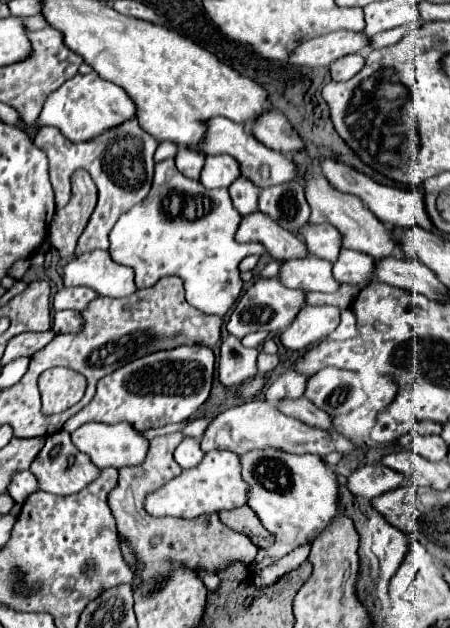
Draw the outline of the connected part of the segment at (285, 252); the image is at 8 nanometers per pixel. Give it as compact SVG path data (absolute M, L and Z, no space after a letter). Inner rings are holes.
M253 212L245 216L239 224L235 238L237 242L263 244L267 252L277 260L309 256L309 250L305 248L305 242L301 240L301 236L285 232L285 228L279 228L279 224L269 220L269 216L263 216L263 212Z

